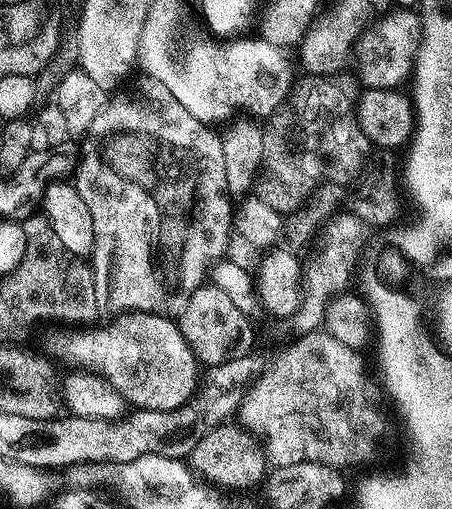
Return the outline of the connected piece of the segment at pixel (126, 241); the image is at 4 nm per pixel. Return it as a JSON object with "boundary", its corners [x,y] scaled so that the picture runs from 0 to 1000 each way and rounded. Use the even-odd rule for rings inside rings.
{"boundary":[[[323,155],[321,165],[305,173],[285,173],[261,179],[235,194],[228,216],[210,224],[186,277],[188,301],[175,306],[175,320],[166,332],[166,367],[175,389],[184,389],[192,405],[192,420],[201,420],[201,452],[206,454],[206,491],[201,497],[201,528],[206,548],[215,554],[226,550],[268,550],[268,603],[270,615],[321,613],[327,619],[369,621],[376,625],[398,623],[405,601],[431,578],[431,570],[447,564],[454,538],[471,527],[482,513],[500,501],[500,479],[511,470],[511,383],[504,377],[502,348],[496,342],[496,295],[493,279],[487,277],[473,255],[460,242],[425,230],[387,196],[383,183],[361,169],[361,161]]]}

